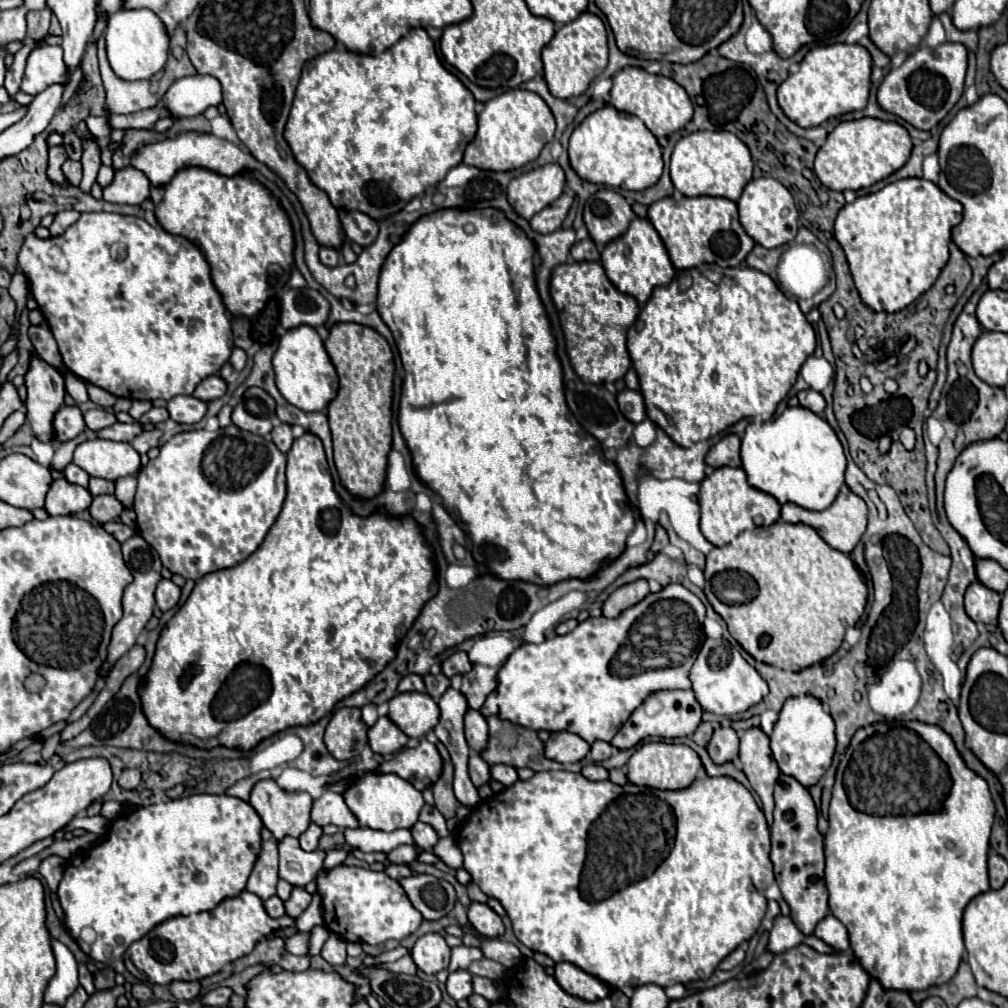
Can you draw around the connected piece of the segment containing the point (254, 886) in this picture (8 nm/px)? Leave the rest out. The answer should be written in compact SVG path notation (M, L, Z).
M263 841L259 857L253 865L253 871L247 881L247 891L255 893L263 901L275 895L275 885L279 881L279 869L277 869L277 843Z

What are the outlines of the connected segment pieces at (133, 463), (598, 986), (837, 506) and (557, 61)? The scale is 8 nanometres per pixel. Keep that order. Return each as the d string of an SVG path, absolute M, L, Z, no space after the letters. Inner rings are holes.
M87 439L75 447L73 463L85 469L91 477L117 481L125 475L135 475L141 469L141 457L131 443L115 443L109 439Z
M557 963L555 965L555 979L557 983L573 997L583 1001L597 1001L605 999L611 993L611 987L601 979L585 973L573 963Z
M843 487L839 491L837 499L823 511L809 511L795 503L785 503L781 507L781 519L787 523L805 523L805 525L813 527L833 549L837 549L841 553L851 553L867 527L867 505L859 495L855 495L853 491Z
M585 11L575 21L565 23L543 49L543 63L545 81L555 97L569 99L581 95L589 83L607 67L607 31L603 21L597 15Z

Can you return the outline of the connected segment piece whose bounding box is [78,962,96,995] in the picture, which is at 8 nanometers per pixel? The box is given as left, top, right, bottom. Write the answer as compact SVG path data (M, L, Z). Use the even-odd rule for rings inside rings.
M78 962L79 983L87 991L88 995L92 995L96 989L93 983L93 976L87 969L86 965Z

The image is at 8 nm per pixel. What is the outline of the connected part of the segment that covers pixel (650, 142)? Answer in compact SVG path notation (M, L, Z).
M605 105L587 115L575 127L569 139L569 161L581 179L629 191L643 191L653 187L663 173L661 147L655 135L639 117L617 111L611 105Z

